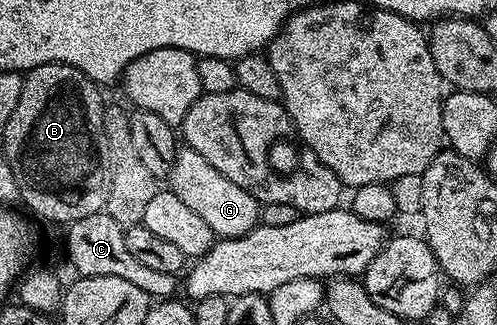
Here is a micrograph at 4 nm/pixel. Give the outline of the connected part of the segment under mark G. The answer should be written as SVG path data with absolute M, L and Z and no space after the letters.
M189 147L179 148L174 166L170 168L168 178L170 192L180 195L180 199L196 215L201 215L212 227L215 238L242 237L250 233L260 221L260 202L251 193L244 191L244 187L236 187L232 179L220 175L204 155L196 155Z

